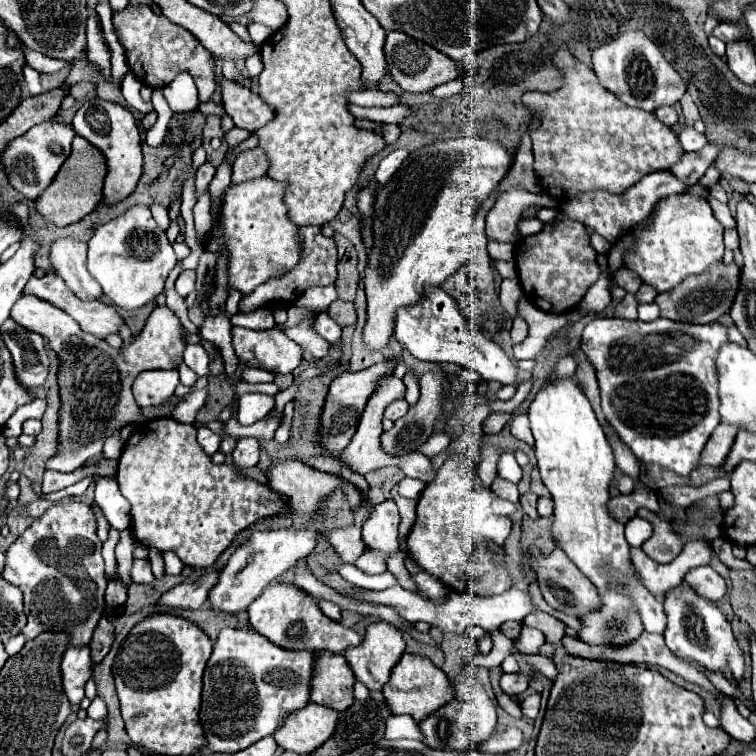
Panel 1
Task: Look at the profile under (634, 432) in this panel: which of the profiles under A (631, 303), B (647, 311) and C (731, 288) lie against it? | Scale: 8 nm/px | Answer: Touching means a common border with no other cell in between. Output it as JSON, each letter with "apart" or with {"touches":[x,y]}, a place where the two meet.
{"A":{"touches":[624,318]},"B":{"touches":[647,321]},"C":{"touches":[689,322]}}

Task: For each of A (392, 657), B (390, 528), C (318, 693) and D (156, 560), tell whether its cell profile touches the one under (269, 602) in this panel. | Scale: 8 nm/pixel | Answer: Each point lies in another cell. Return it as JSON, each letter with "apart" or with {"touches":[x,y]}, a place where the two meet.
{"A":{"touches":[354,646]},"B":"apart","C":{"touches":[329,651]},"D":"apart"}

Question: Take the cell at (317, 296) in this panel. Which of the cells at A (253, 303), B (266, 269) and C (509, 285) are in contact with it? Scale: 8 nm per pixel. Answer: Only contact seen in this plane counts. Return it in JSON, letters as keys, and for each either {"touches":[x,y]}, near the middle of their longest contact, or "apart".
{"A":{"touches":[312,286]},"B":"apart","C":"apart"}

